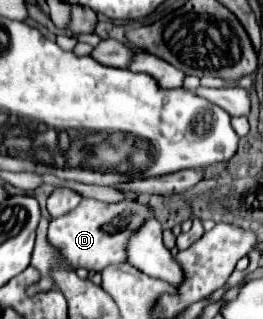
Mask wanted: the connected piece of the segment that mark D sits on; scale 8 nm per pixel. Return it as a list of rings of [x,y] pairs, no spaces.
[[[82,198],[74,212],[66,216],[52,218],[48,228],[48,242],[54,244],[74,268],[86,268],[92,272],[102,272],[110,264],[124,264],[126,260],[126,242],[138,232],[138,228],[154,216],[154,208],[142,204],[140,200],[120,200],[116,204],[100,202],[96,198]]]

